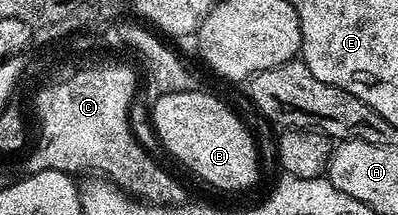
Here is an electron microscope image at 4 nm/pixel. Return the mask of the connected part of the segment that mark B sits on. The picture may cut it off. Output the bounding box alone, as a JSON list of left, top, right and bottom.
[151,88,257,190]

